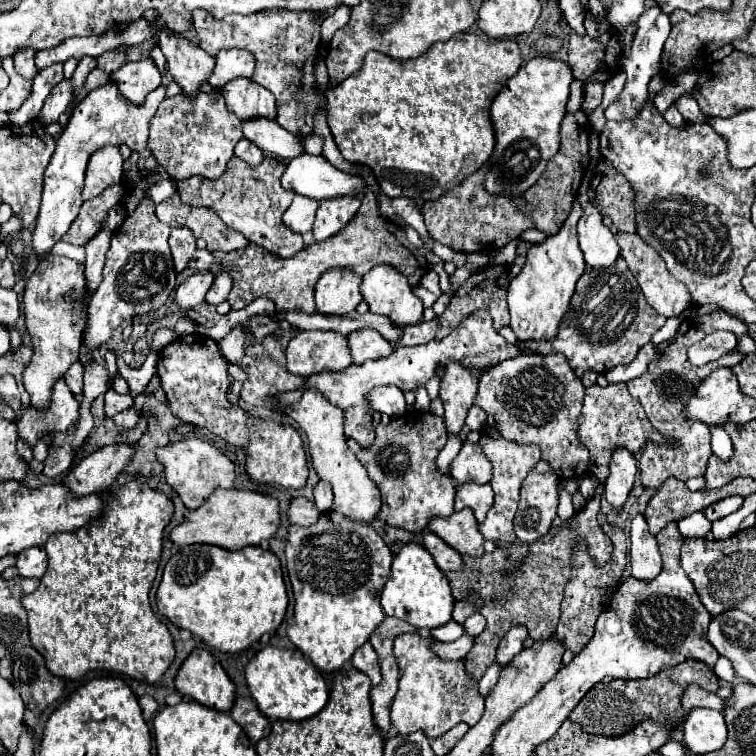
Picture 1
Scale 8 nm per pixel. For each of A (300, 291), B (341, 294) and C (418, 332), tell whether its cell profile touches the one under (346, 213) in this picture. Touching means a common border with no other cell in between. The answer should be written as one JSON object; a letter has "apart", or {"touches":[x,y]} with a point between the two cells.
{"A":{"touches":[345,224]},"B":"apart","C":"apart"}

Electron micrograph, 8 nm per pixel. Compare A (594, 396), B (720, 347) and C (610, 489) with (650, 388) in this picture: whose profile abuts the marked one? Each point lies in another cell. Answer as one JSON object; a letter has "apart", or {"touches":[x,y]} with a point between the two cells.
{"A":{"touches":[649,422]},"B":{"touches":[703,337]},"C":{"touches":[638,471]}}

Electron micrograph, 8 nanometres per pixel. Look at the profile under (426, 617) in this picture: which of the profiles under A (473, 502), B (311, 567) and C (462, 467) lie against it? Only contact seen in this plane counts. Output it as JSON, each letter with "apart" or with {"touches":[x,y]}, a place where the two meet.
{"A":"apart","B":{"touches":[383,587]},"C":"apart"}

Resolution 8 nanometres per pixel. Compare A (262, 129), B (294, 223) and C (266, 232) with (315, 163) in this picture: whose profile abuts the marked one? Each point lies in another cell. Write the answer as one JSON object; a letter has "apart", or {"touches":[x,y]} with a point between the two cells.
{"A":{"touches":[295,158]},"B":{"touches":[308,197]},"C":{"touches":[281,184]}}

